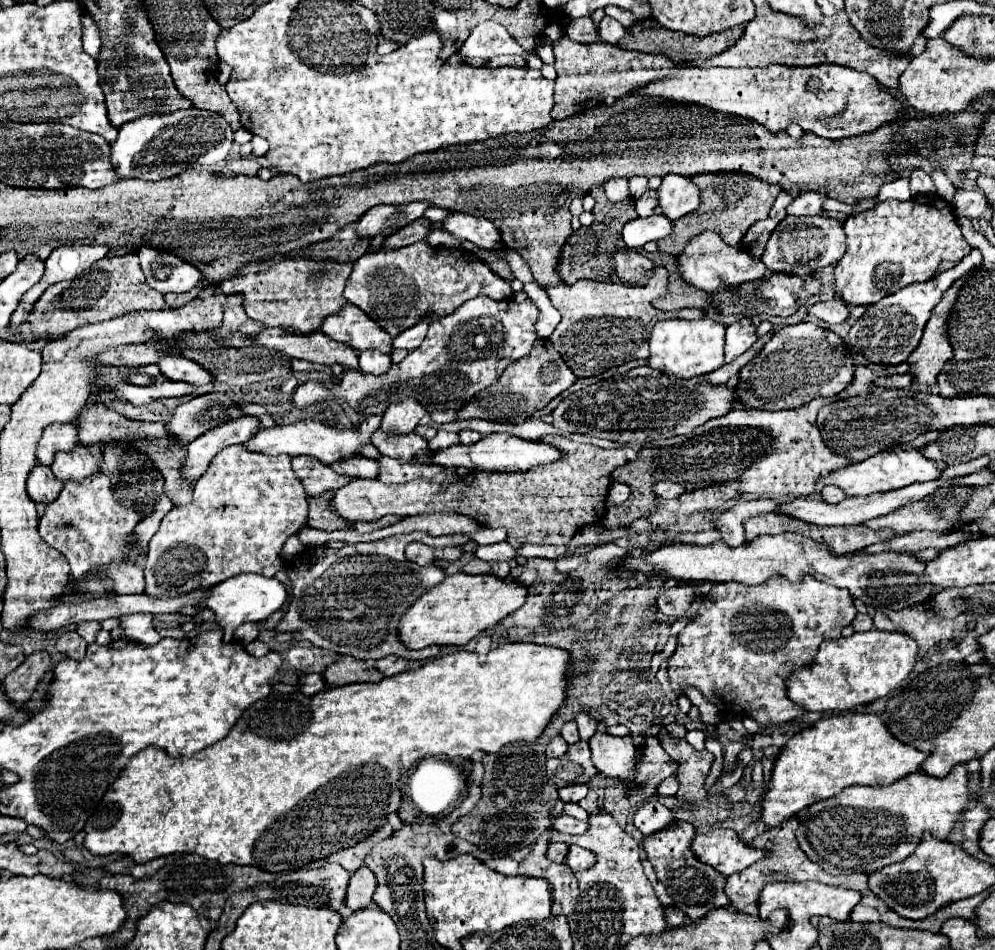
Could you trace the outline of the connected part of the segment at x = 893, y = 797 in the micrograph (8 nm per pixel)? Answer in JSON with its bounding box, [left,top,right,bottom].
[797,765,969,875]

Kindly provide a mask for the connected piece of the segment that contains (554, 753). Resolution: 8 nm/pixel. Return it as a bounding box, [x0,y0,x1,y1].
[545,735,567,757]

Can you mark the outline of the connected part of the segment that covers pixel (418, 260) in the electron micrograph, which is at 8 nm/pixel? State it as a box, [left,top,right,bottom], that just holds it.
[345,241,511,337]

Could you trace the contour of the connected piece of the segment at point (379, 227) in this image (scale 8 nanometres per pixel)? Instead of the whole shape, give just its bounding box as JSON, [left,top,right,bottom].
[359,201,431,235]

